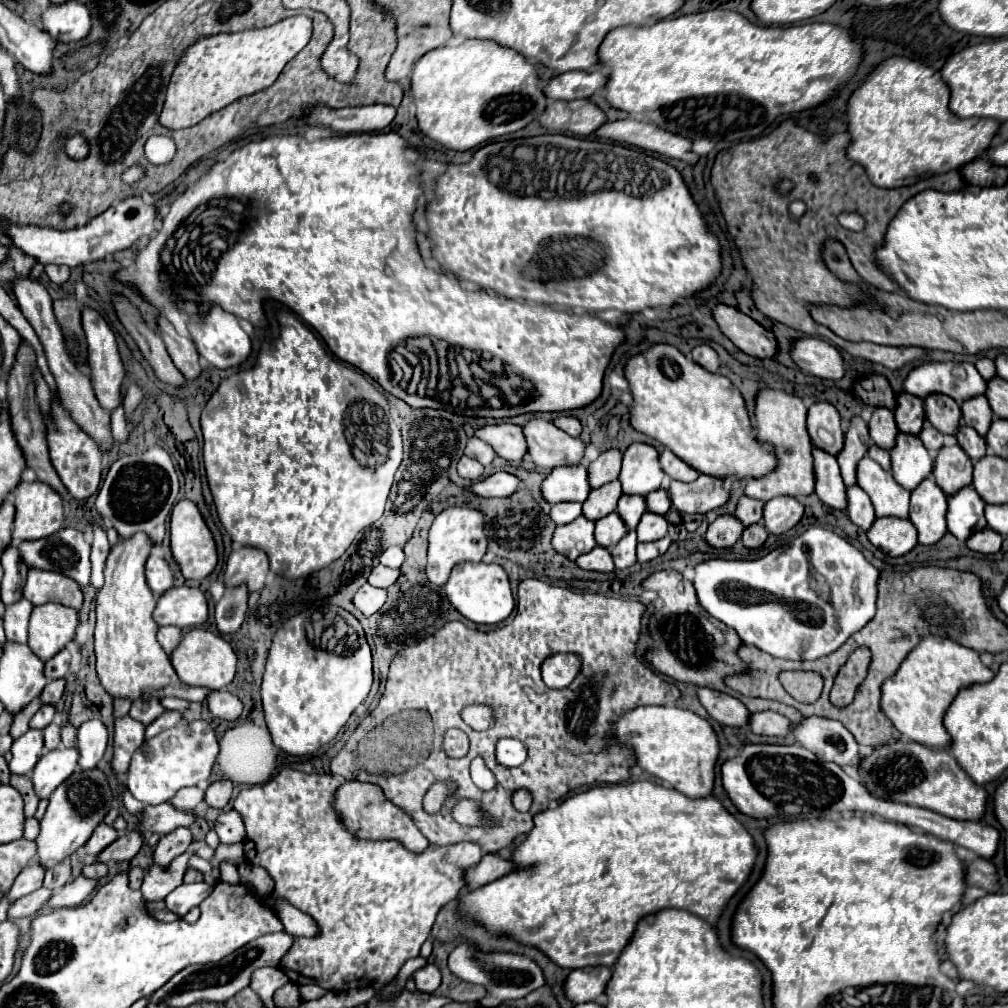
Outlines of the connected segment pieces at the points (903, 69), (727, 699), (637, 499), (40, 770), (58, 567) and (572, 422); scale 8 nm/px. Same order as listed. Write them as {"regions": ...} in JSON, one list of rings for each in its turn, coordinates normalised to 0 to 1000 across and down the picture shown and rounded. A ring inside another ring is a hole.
{"regions":[[[[884,56],[870,63],[850,89],[840,99],[840,131],[844,135],[844,143],[838,153],[842,159],[854,163],[868,185],[874,187],[892,187],[910,181],[920,173],[936,173],[941,169],[949,169],[951,165],[963,161],[973,155],[981,145],[991,127],[989,119],[955,119],[941,111],[941,91],[939,83],[936,83],[930,69],[898,58]]],[[[691,683],[691,692],[697,698],[697,702],[703,706],[703,710],[709,712],[713,718],[741,720],[743,704],[731,692],[705,683]]],[[[618,490],[614,494],[612,508],[614,508],[614,512],[618,514],[618,518],[622,520],[624,526],[630,526],[634,514],[640,510],[640,506],[642,506],[642,502],[640,502],[638,492],[622,492],[622,490]]],[[[57,742],[47,746],[37,760],[33,762],[31,776],[39,794],[47,794],[55,782],[64,776],[76,762],[76,744],[74,742]]],[[[72,524],[66,526],[59,526],[47,534],[41,536],[25,536],[19,542],[19,550],[23,554],[23,558],[29,563],[39,563],[39,565],[49,565],[49,567],[59,567],[63,571],[72,573],[78,581],[86,581],[88,579],[88,571],[90,571],[90,540],[84,536],[84,530]]],[[[555,413],[555,415],[551,415],[549,417],[549,421],[553,423],[553,425],[557,425],[557,427],[561,427],[561,429],[570,429],[570,431],[574,431],[574,427],[576,427],[576,421],[574,421],[574,417],[570,417],[568,413]]]]}

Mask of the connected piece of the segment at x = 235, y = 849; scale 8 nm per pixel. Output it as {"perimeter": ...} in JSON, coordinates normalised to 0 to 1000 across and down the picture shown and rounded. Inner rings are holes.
{"perimeter":[[[218,836],[215,842],[213,843],[214,848],[219,848],[219,855],[221,853],[229,853],[234,860],[237,860],[242,856],[241,854],[241,837],[224,838]]]}

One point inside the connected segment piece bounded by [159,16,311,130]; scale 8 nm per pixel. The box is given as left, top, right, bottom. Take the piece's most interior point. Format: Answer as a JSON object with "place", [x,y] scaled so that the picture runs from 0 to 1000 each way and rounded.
{"place":[214,69]}

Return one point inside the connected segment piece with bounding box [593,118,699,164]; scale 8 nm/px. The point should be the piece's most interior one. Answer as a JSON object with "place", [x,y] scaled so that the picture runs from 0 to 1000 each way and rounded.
{"place":[640,135]}

